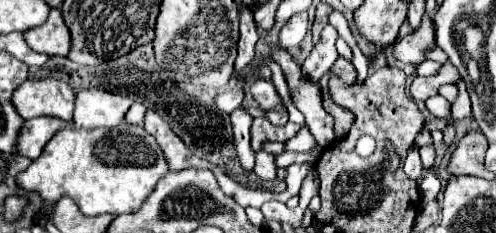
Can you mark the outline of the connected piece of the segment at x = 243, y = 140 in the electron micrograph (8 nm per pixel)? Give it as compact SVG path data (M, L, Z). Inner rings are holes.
M237 108L231 112L231 128L233 128L233 146L237 152L237 158L241 162L241 168L245 172L253 170L255 164L255 152L251 150L249 144L249 128L251 128L251 116L247 114L247 110Z

